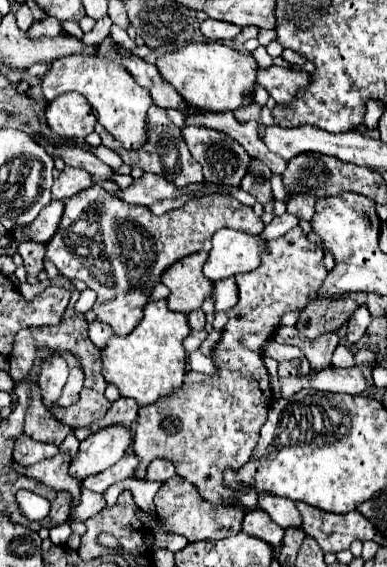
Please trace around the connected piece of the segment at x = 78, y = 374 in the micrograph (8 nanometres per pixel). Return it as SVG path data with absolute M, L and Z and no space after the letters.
M60 352L61 356L65 359L68 370L70 370L70 376L68 376L68 382L60 394L60 398L54 402L56 406L70 406L78 400L78 394L80 394L80 388L82 388L82 380L84 380L84 374L80 370L80 362L68 354L68 352Z

